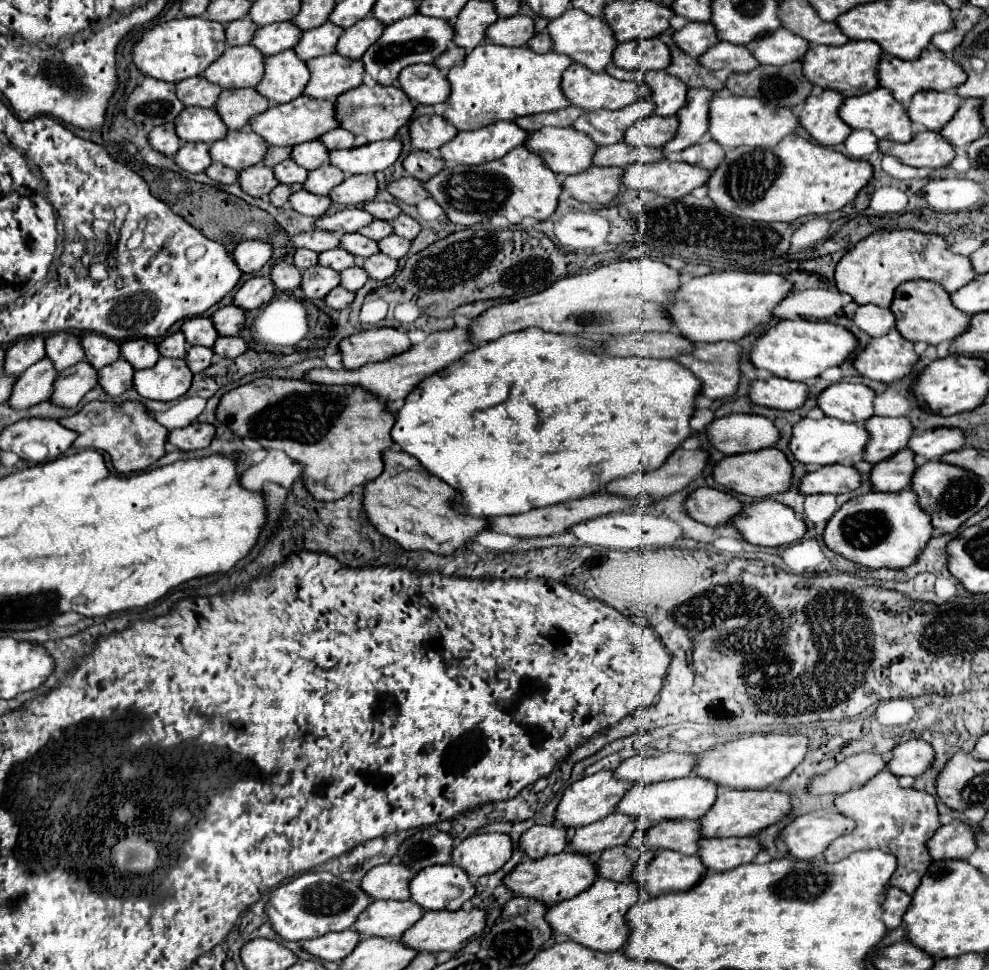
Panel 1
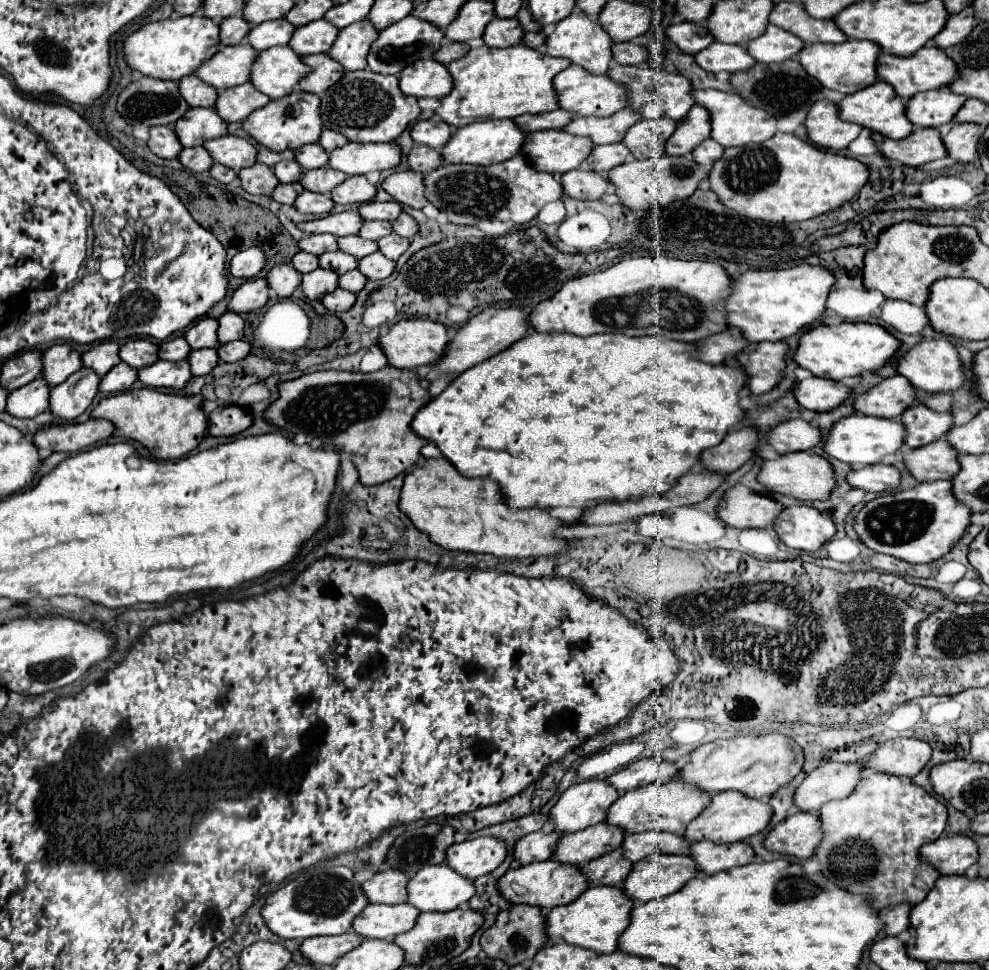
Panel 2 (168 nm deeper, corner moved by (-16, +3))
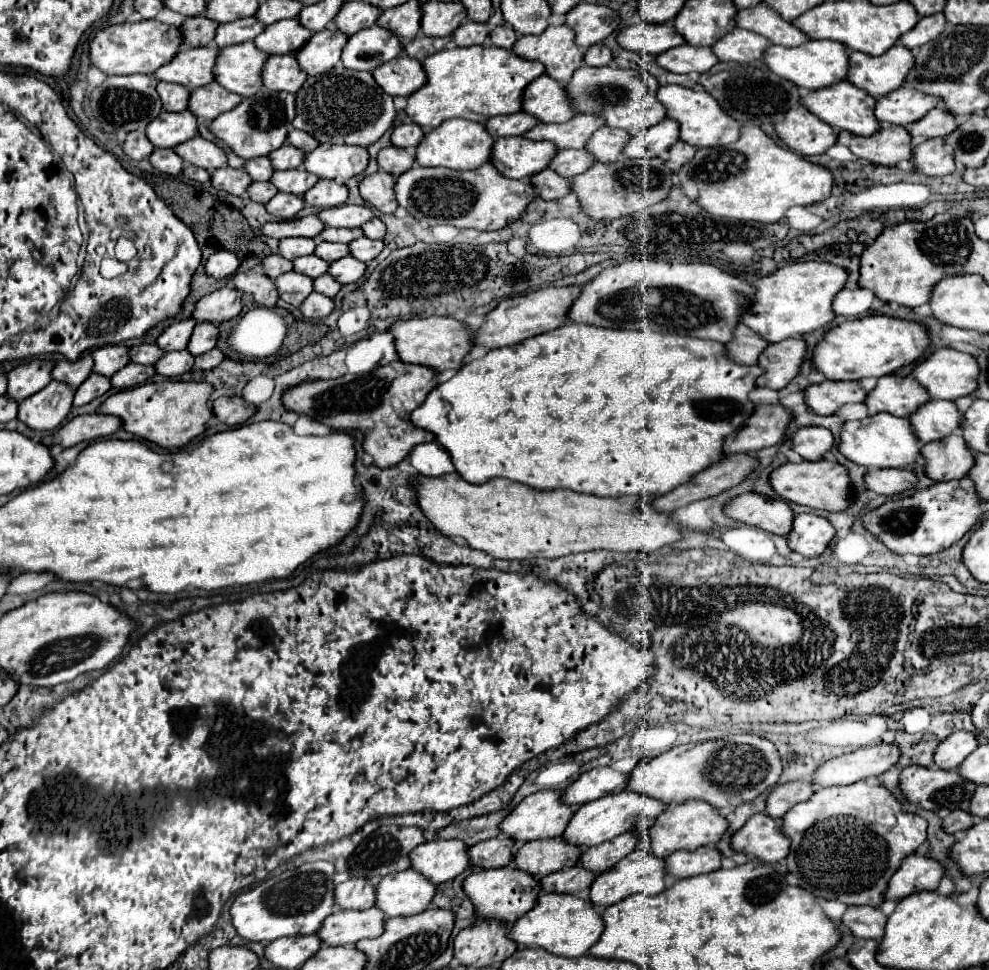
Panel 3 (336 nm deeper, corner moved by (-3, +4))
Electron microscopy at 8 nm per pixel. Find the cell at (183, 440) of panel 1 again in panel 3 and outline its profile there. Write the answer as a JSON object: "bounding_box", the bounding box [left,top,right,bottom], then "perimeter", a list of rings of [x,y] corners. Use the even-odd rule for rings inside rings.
{"bounding_box":[213,397,257,425],"perimeter":[[[219,397],[213,401],[215,417],[227,425],[241,425],[255,415],[257,407],[241,397]]]}

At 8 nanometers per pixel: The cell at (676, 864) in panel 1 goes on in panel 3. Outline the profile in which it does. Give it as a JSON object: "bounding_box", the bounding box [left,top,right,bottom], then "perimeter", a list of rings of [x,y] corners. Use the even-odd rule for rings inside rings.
{"bounding_box":[587,849,665,907],"perimeter":[[[635,849],[633,853],[629,853],[627,857],[623,857],[615,867],[611,867],[605,873],[601,873],[601,875],[595,877],[595,881],[589,887],[587,899],[593,905],[607,907],[607,905],[619,903],[621,899],[625,899],[629,895],[635,895],[635,893],[657,895],[657,893],[661,893],[665,889],[665,873],[663,873],[663,867],[665,867],[665,861],[663,859],[651,855],[649,851]]]}

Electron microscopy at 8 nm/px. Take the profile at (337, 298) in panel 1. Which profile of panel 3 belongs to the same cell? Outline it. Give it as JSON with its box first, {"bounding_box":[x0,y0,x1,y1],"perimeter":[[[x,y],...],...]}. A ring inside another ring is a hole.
{"bounding_box":[299,293,333,319],"perimeter":[[[311,293],[299,307],[305,319],[321,319],[333,311],[333,299],[321,297],[321,293]]]}

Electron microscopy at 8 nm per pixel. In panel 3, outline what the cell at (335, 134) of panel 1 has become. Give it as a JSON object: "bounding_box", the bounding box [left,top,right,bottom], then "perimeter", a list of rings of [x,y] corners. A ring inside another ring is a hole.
{"bounding_box":[287,129,319,153],"perimeter":[[[289,129],[289,133],[287,133],[287,143],[299,147],[299,149],[305,151],[305,153],[313,151],[313,149],[319,145],[311,135],[307,135],[307,133],[299,131],[299,129]]]}

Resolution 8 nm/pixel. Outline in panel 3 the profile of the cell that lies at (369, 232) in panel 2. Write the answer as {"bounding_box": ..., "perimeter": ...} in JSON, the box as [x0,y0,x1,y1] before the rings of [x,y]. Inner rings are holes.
{"bounding_box":[319,227,363,243],"perimeter":[[[327,227],[327,229],[323,229],[319,239],[321,241],[331,241],[331,243],[351,243],[353,239],[359,239],[361,235],[363,235],[361,229],[335,229],[335,227]]]}

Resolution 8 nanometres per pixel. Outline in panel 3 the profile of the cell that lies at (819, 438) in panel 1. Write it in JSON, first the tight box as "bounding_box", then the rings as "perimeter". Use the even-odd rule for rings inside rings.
{"bounding_box":[839,413,921,469],"perimeter":[[[879,413],[859,421],[847,421],[841,431],[839,451],[853,463],[859,463],[871,469],[911,467],[913,463],[917,463],[917,459],[921,459],[921,443],[917,441],[911,429],[911,421],[889,413]]]}

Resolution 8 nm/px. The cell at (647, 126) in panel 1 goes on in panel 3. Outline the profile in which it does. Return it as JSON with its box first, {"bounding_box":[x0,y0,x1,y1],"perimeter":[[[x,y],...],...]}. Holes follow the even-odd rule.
{"bounding_box":[585,125,631,163],"perimeter":[[[603,125],[601,129],[597,129],[591,135],[591,139],[587,141],[585,147],[587,147],[587,153],[591,153],[593,161],[613,163],[621,157],[621,151],[629,139],[631,139],[631,133]]]}

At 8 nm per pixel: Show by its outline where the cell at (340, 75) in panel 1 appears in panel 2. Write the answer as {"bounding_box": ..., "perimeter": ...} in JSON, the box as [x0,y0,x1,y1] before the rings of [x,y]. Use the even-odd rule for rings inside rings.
{"bounding_box":[300,54,344,94],"perimeter":[[[326,54],[304,56],[304,64],[312,66],[312,74],[300,80],[300,90],[304,92],[322,94],[324,90],[328,90],[328,86],[334,86],[344,76],[344,68],[334,58],[328,58]]]}

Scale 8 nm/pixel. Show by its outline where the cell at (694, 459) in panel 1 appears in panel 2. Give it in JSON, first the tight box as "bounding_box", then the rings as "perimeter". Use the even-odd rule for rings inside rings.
{"bounding_box":[700,428,758,474],"perimeter":[[[742,428],[738,432],[728,434],[718,446],[712,446],[704,450],[700,458],[702,470],[708,470],[710,474],[724,474],[738,470],[744,462],[748,462],[754,454],[754,448],[758,444],[758,434],[754,428]]]}

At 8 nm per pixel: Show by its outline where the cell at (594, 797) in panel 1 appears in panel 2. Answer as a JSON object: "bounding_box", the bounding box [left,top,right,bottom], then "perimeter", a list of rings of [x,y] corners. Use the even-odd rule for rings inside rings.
{"bounding_box":[550,780,618,834],"perimeter":[[[586,780],[574,784],[560,796],[550,812],[554,830],[570,834],[604,822],[608,808],[618,798],[618,790],[606,780]]]}

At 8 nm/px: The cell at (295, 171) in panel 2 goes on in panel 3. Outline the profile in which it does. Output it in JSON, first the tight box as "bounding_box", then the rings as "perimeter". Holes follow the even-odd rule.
{"bounding_box":[243,157,273,181],"perimeter":[[[267,157],[249,159],[243,169],[249,173],[249,177],[253,181],[269,181],[269,177],[273,175],[273,167],[271,167],[271,161]]]}

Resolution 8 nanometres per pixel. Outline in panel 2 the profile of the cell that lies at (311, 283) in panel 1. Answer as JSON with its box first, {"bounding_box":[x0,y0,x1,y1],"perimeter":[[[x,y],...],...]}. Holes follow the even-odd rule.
{"bounding_box":[302,270,338,300],"perimeter":[[[312,270],[302,276],[302,290],[308,296],[308,300],[322,298],[324,294],[338,288],[338,274],[334,270]]]}

